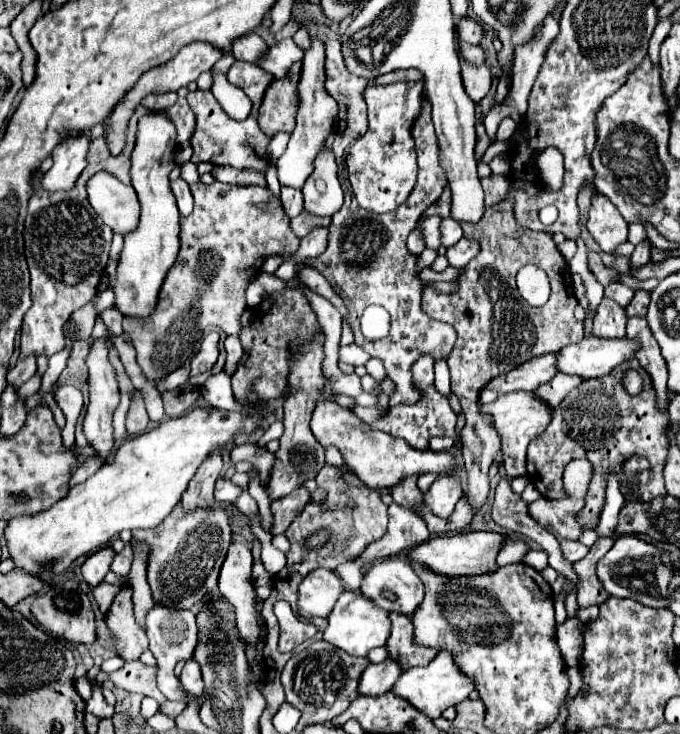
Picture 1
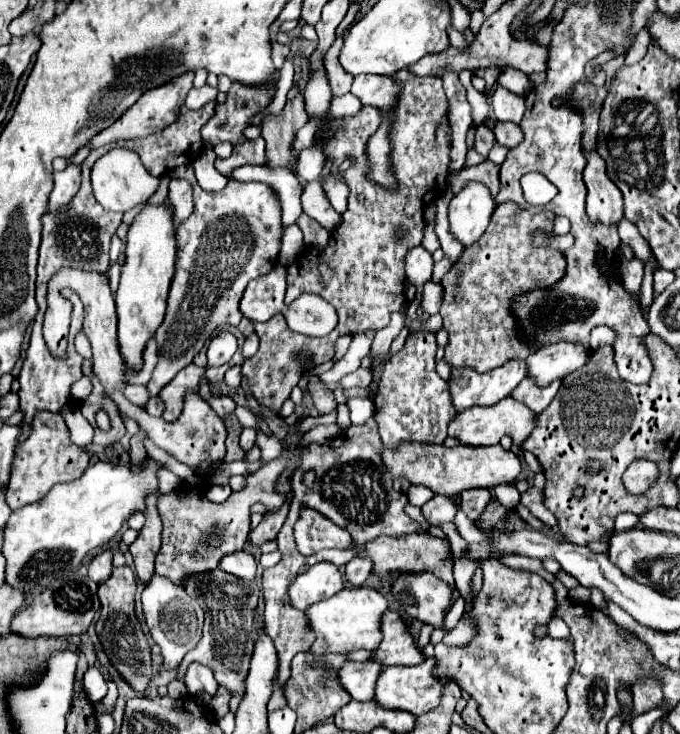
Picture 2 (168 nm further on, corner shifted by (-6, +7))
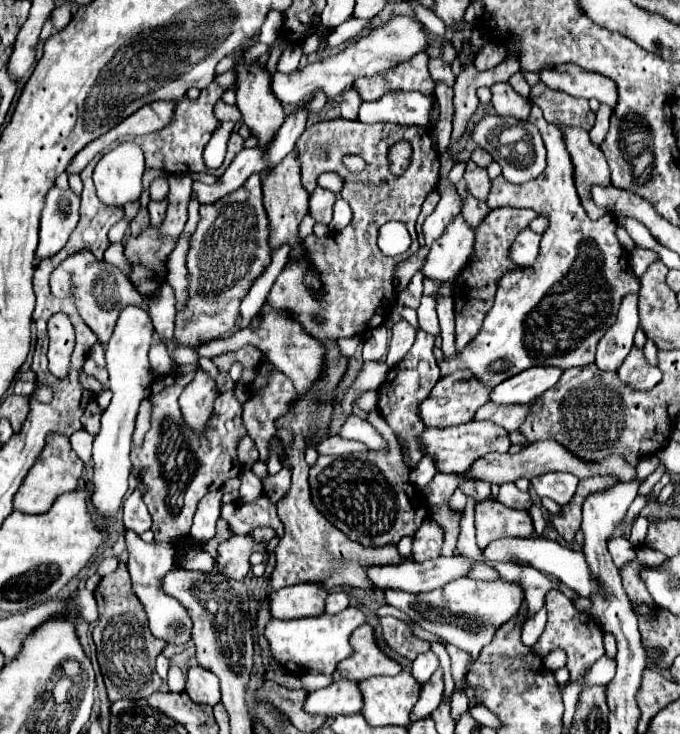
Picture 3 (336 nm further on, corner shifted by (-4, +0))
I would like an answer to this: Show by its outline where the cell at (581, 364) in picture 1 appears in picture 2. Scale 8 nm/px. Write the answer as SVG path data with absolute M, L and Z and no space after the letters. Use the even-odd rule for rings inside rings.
M559 341L547 345L527 359L527 365L531 367L529 377L533 377L535 383L547 385L555 379L563 379L565 375L581 369L589 361L589 357L591 349L583 347L581 343Z

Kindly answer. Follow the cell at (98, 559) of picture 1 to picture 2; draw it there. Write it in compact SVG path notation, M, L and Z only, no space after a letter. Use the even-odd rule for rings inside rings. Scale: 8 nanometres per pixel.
M111 549L95 555L93 561L89 563L89 577L95 583L107 581L111 577L111 571L113 571L113 551Z

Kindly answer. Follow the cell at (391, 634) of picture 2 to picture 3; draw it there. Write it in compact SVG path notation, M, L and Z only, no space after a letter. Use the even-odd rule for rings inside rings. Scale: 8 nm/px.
M363 624L361 628L357 628L351 634L349 642L353 646L353 654L337 664L337 670L333 674L335 680L347 678L353 682L361 682L365 678L379 676L379 674L399 674L401 672L401 666L377 648L371 626Z

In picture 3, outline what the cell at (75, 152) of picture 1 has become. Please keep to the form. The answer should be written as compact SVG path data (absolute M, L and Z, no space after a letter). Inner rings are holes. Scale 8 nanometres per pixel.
M53 186L47 194L45 208L39 224L39 246L35 250L35 262L55 256L69 240L79 220L79 198L71 190Z

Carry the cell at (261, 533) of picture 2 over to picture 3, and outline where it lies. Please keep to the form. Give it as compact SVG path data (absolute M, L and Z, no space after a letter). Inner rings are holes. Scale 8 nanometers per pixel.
M231 536L229 540L225 540L219 550L217 550L217 570L219 574L225 574L227 578L233 580L243 580L249 572L249 554L253 550L265 552L265 544L257 544L253 542L253 538L245 536Z

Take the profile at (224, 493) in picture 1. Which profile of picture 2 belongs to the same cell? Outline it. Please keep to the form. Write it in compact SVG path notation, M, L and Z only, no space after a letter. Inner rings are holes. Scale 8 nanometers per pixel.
M227 483L225 485L211 485L205 493L205 497L211 499L213 503L223 503L229 495L231 495L231 487Z

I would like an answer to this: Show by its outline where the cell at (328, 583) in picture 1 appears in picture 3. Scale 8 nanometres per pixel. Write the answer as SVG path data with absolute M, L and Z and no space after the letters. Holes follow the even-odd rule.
M295 584L269 594L269 612L279 620L321 616L325 610L327 590L315 584Z

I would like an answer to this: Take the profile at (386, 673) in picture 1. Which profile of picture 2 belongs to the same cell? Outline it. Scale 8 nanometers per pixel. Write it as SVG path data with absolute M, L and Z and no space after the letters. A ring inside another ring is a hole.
M349 661L339 671L339 681L343 687L347 687L347 693L355 701L371 701L375 695L375 683L379 679L379 673L383 671L383 665L379 661Z

